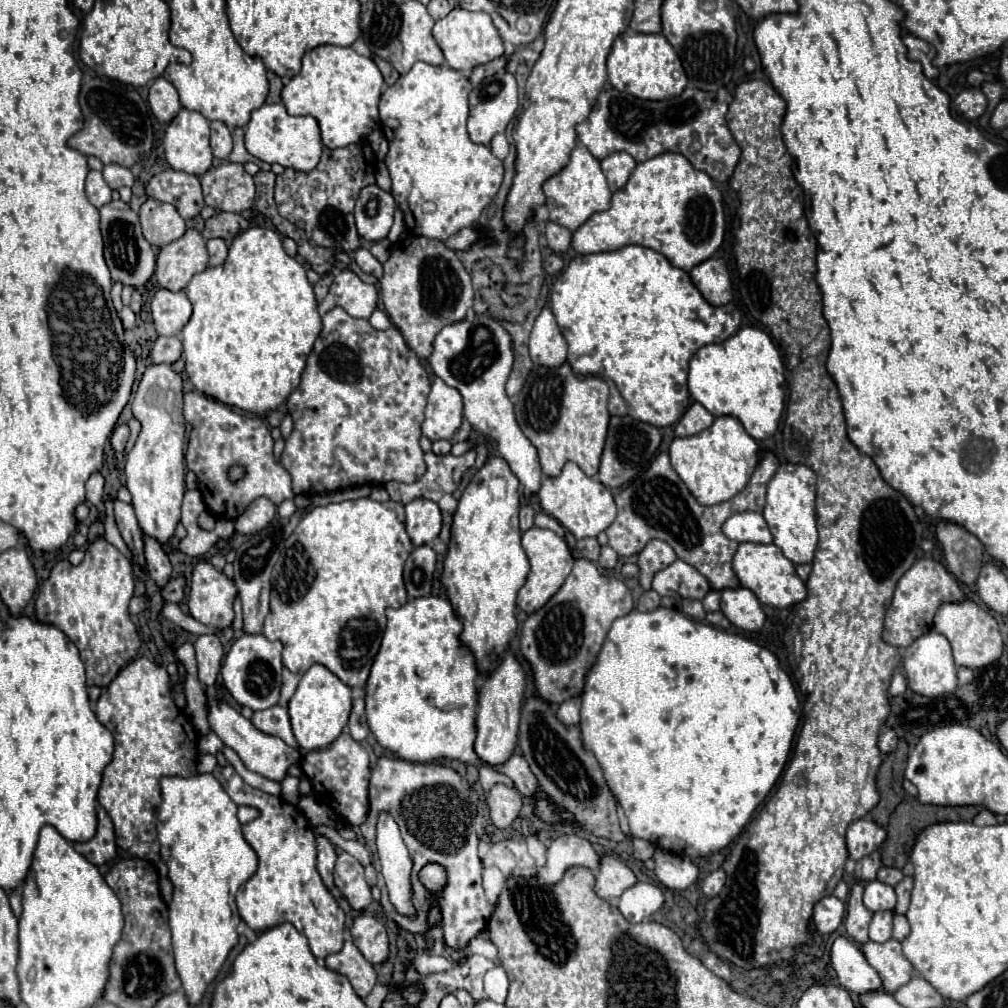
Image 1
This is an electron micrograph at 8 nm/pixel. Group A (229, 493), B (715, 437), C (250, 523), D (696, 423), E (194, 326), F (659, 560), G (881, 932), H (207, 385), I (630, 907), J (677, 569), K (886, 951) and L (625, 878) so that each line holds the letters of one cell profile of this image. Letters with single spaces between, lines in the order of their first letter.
A
B
C
D
E H
F
G
I
J
K
L

